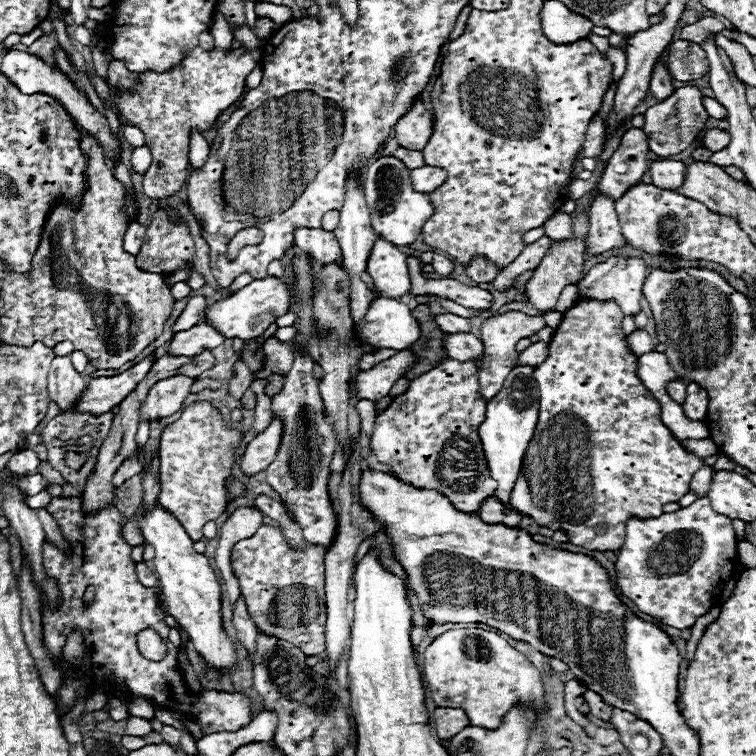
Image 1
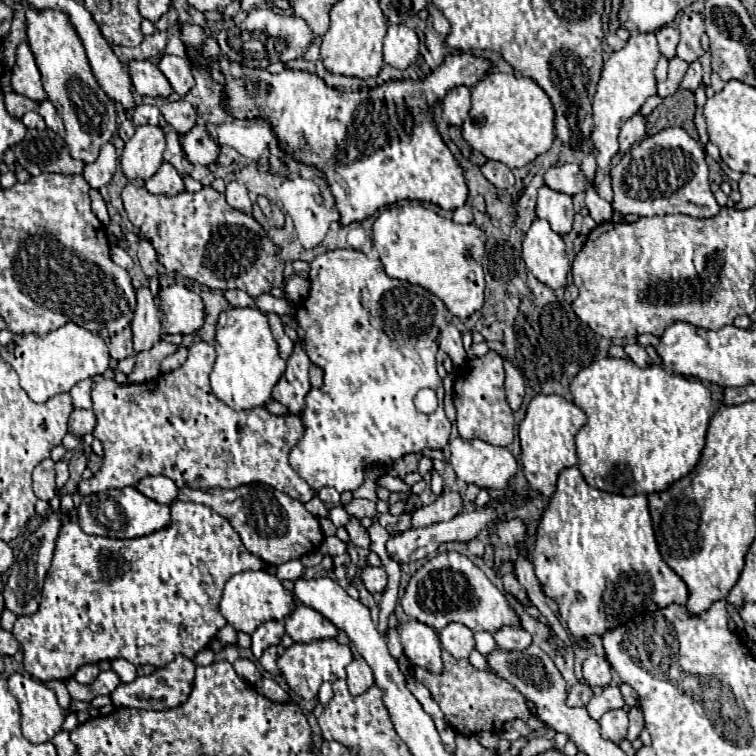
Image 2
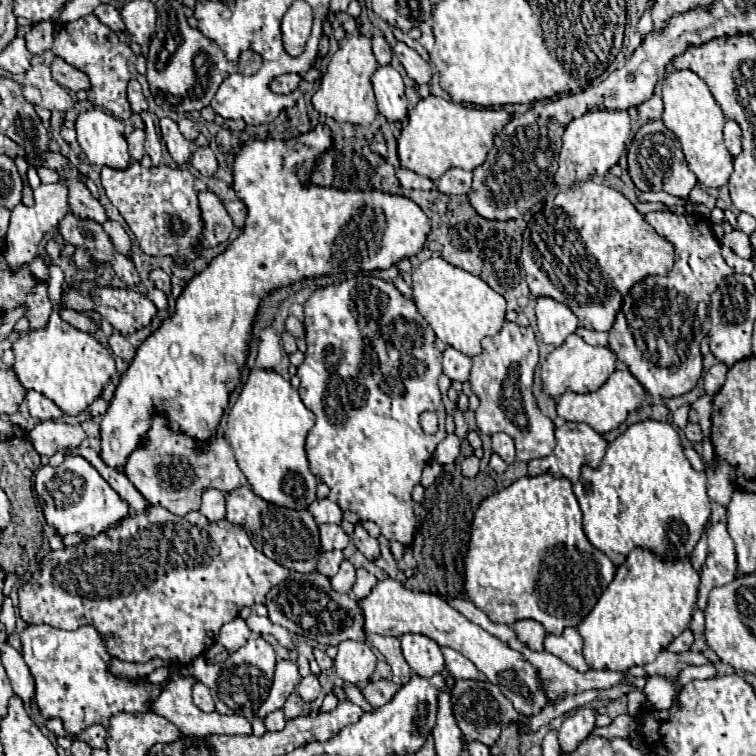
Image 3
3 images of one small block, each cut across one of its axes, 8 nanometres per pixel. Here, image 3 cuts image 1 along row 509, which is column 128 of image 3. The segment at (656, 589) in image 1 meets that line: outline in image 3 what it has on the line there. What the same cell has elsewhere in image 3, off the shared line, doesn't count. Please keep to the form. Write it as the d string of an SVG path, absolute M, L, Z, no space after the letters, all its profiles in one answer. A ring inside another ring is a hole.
M32 624L20 632L20 642L24 662L36 682L40 714L44 718L60 718L72 734L92 724L108 726L110 716L118 712L148 712L148 704L158 696L160 686L142 684L140 680L120 680L110 674L104 638L92 626L68 632L50 624Z

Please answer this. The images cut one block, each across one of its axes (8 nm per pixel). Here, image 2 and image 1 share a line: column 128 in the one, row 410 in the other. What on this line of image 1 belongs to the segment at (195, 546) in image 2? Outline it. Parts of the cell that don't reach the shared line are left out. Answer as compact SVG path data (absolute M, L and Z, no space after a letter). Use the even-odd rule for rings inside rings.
M578 300L576 306L572 306L568 312L564 312L562 324L558 326L558 330L552 336L552 342L550 342L550 348L548 348L550 354L548 354L546 362L536 366L536 372L534 372L534 380L538 382L538 390L540 390L540 416L538 416L534 436L528 444L526 454L524 454L522 468L518 472L516 484L514 484L512 494L510 494L510 506L516 508L522 516L532 516L536 520L536 524L540 524L540 526L546 526L546 528L552 528L552 530L564 530L572 544L582 546L586 550L598 550L598 552L620 550L622 544L624 544L626 520L630 520L630 518L646 520L646 518L660 516L664 504L678 502L684 494L688 494L688 486L690 486L692 476L702 466L706 466L704 458L698 458L690 450L682 448L680 442L676 440L676 436L662 422L662 418L660 418L662 408L660 408L658 400L644 388L644 384L636 376L638 358L626 346L626 336L622 332L622 318L624 318L624 314L620 312L620 308L616 304L612 304L612 302L600 304L596 300Z

